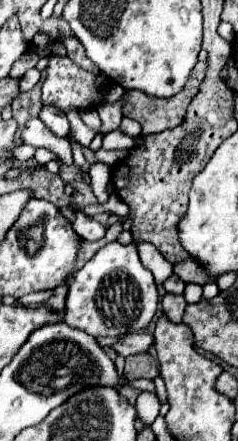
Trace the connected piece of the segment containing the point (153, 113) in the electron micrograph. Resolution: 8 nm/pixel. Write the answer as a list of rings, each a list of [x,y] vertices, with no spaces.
[[[202,49],[187,84],[181,88],[181,92],[177,92],[171,98],[153,98],[141,90],[127,92],[123,114],[137,120],[143,126],[143,134],[157,134],[181,124],[185,110],[203,80],[203,74],[207,69],[207,57],[208,53]]]

